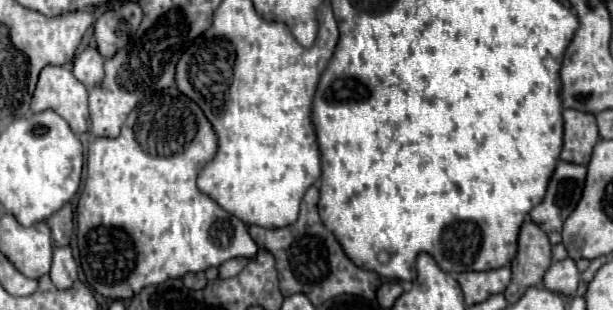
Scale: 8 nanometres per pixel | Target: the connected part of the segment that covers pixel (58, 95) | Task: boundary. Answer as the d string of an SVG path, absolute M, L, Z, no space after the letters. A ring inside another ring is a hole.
M45 66L45 70L41 70L31 110L57 112L75 134L85 134L89 130L87 90L73 78L73 72L67 66Z

